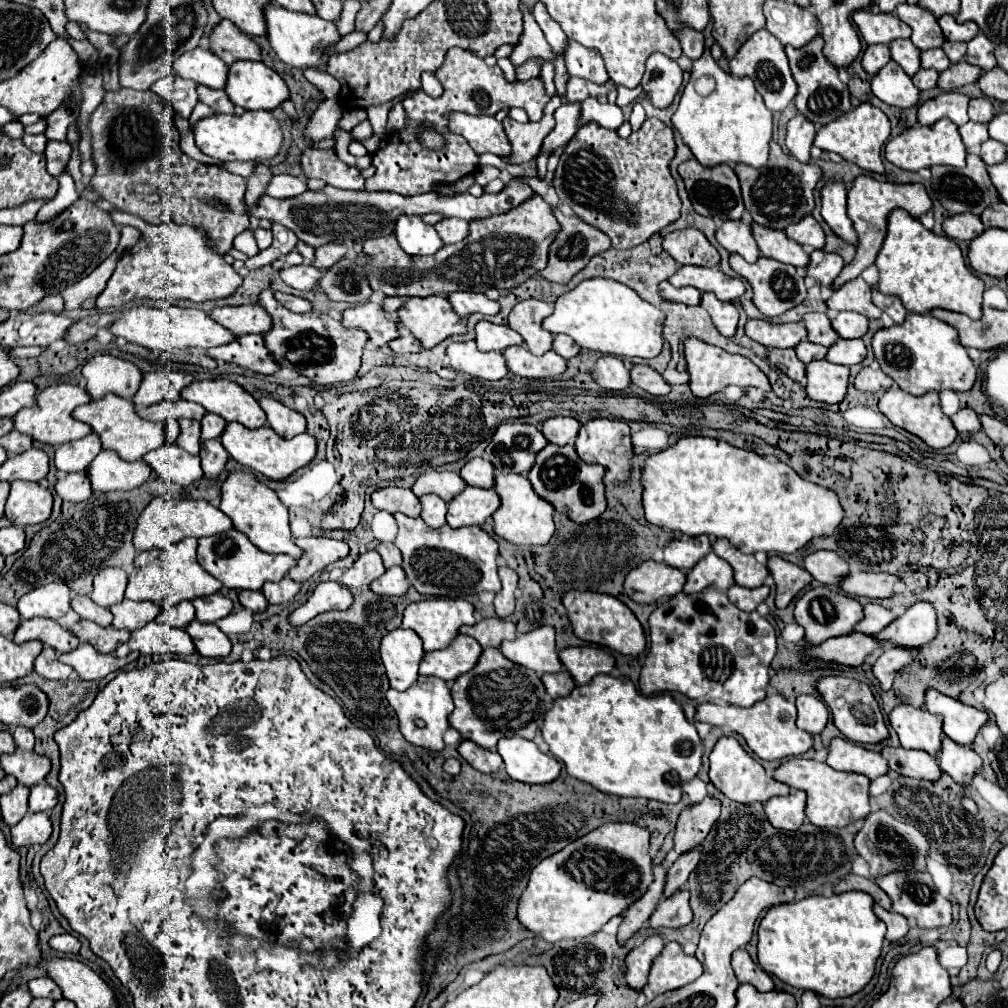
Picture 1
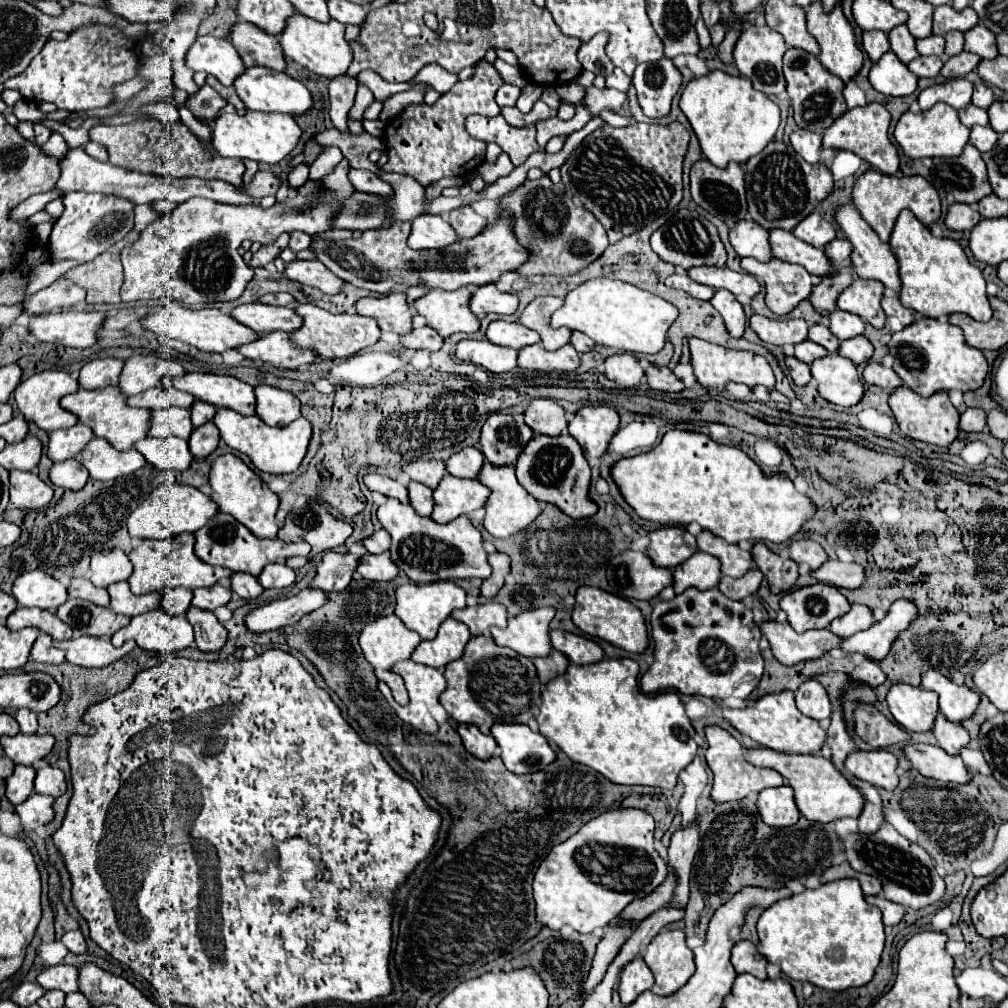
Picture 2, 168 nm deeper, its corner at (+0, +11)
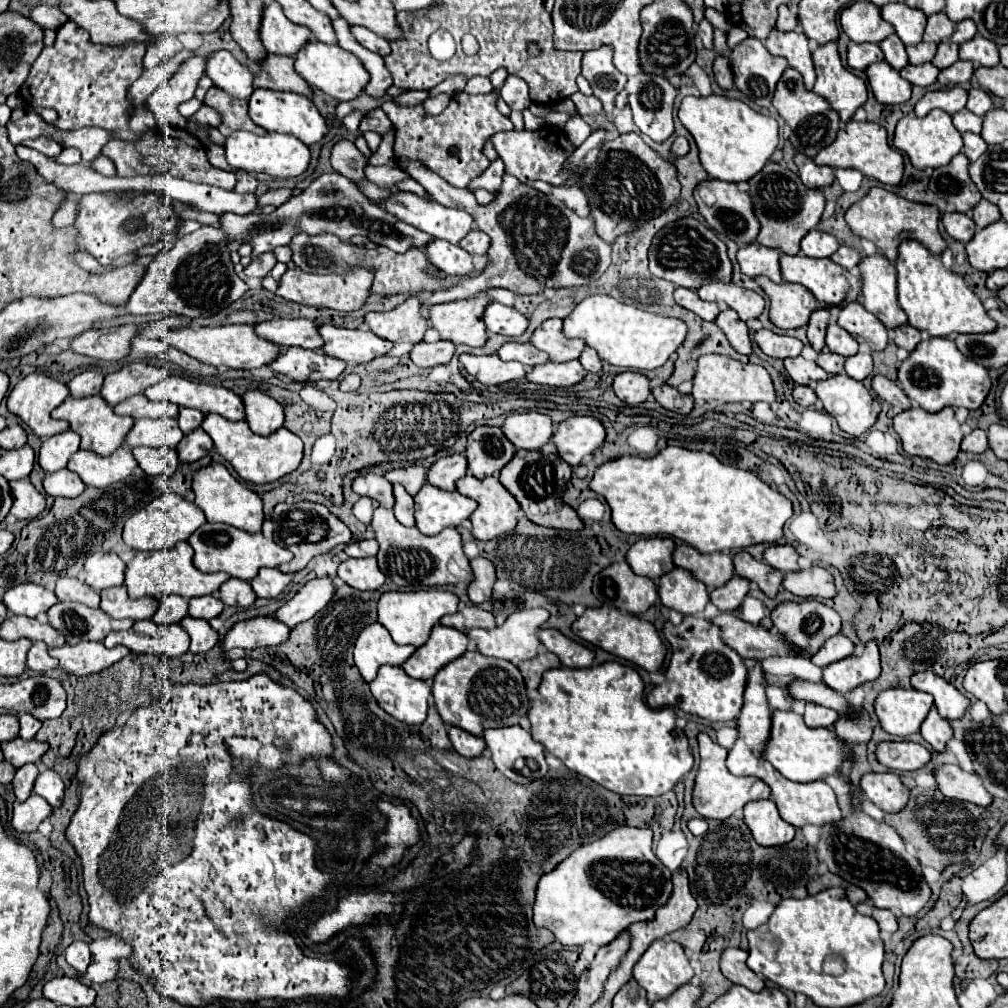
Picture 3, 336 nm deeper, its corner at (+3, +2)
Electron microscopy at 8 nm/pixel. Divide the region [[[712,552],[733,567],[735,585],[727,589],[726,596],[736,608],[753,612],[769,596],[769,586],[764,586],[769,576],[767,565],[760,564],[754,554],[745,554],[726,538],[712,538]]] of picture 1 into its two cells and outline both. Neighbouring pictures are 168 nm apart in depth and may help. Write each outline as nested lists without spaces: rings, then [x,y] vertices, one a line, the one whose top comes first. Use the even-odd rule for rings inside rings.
[[[712,538],[712,552],[733,567],[734,580],[744,588],[759,587],[769,576],[767,565],[760,564],[754,554],[745,554],[726,538]]]
[[[737,583],[731,588],[727,589],[726,596],[729,600],[735,604],[736,608],[743,610],[744,612],[753,612],[757,610],[757,607],[761,602],[766,601],[769,596],[769,586],[759,586],[753,588],[744,588],[737,585]]]

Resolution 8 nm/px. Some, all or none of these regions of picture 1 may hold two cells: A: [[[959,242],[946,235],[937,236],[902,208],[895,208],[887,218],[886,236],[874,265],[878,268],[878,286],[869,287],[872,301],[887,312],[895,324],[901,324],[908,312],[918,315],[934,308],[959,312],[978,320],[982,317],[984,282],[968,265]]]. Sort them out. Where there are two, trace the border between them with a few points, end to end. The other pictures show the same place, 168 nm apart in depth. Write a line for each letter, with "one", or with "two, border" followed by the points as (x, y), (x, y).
A: two, border (876, 287), (886, 294), (894, 294), (908, 311)

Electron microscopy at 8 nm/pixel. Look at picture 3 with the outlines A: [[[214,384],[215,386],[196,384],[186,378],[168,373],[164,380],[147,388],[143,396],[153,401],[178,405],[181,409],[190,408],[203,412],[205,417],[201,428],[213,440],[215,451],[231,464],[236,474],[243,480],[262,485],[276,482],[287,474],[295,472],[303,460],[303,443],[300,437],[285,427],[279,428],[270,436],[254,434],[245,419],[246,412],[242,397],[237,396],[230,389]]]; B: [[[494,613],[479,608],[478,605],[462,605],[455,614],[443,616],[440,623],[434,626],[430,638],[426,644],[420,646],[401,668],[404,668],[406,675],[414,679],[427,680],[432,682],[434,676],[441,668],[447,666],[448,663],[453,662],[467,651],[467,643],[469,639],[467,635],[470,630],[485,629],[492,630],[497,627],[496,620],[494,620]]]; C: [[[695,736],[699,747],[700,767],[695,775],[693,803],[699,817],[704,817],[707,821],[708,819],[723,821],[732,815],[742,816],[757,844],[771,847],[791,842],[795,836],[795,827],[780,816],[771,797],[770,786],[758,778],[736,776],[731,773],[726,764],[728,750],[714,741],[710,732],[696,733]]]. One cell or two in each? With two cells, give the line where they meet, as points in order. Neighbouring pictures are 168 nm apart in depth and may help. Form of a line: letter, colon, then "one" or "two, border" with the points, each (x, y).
A: two, border (205, 415), (207, 413), (218, 413), (231, 421), (245, 419)
B: two, border (439, 623), (453, 627), (467, 634)
C: two, border (771, 798), (750, 801), (742, 809), (742, 815)

